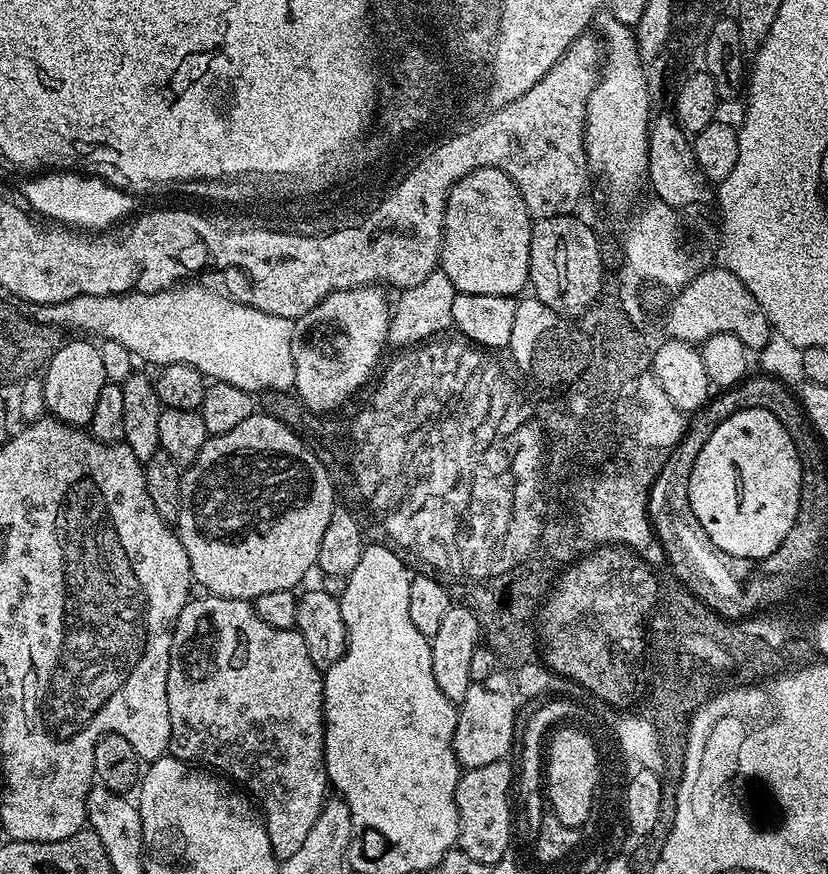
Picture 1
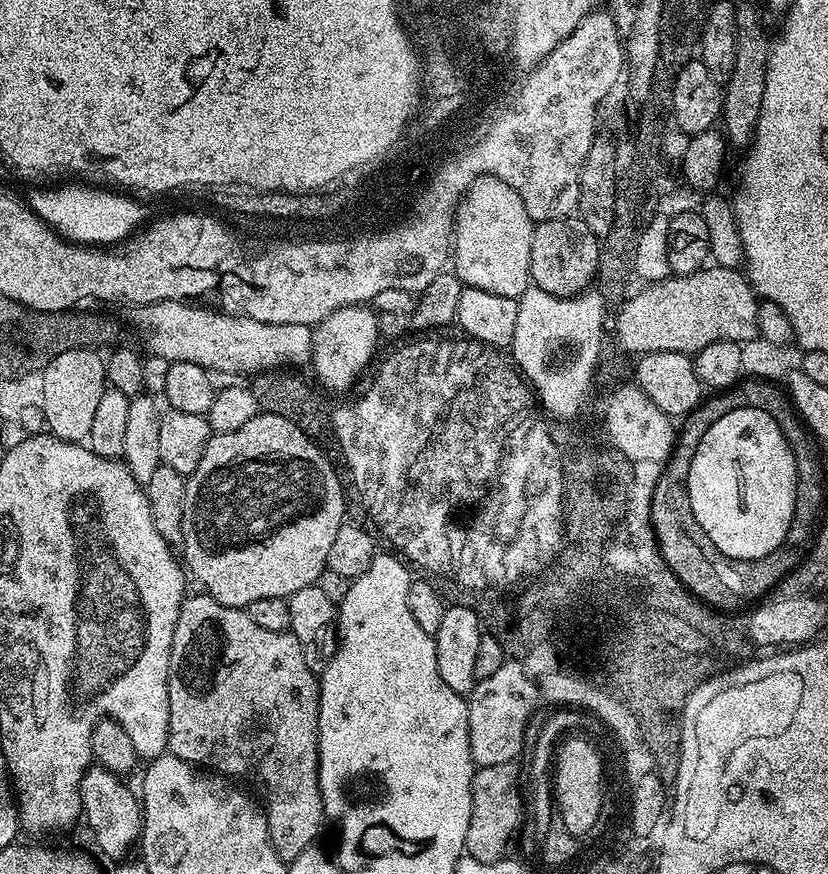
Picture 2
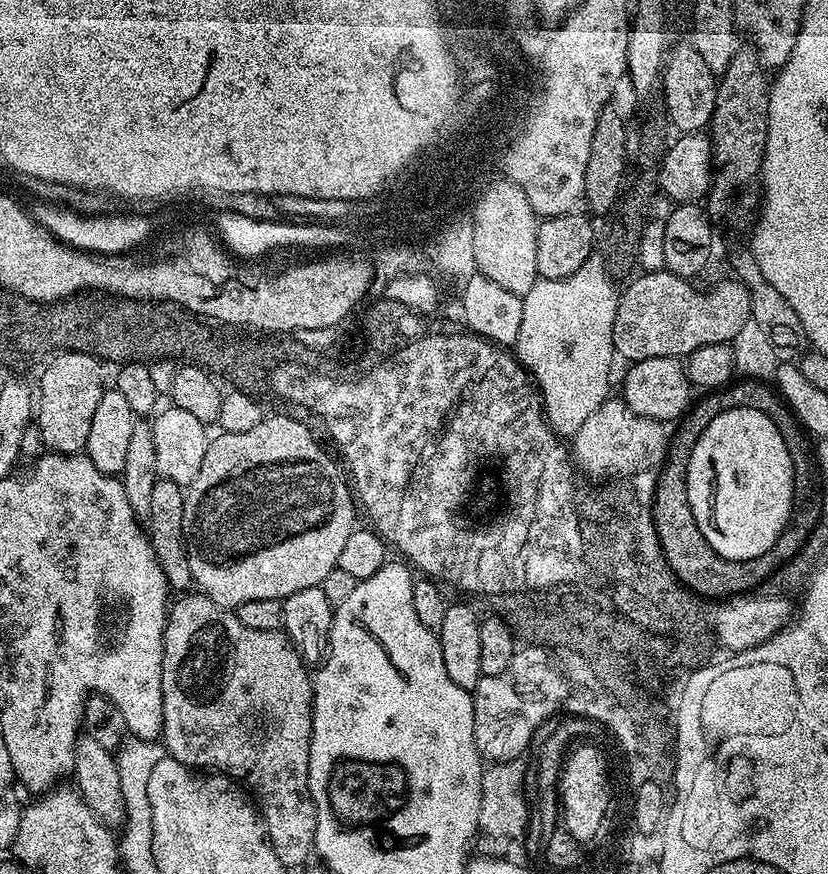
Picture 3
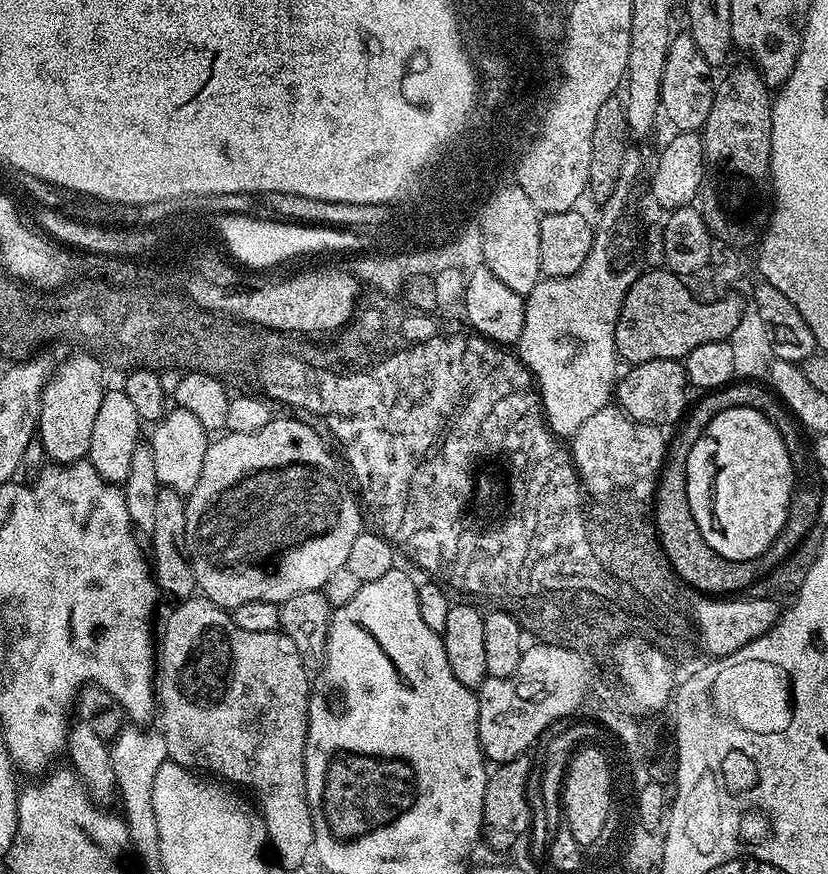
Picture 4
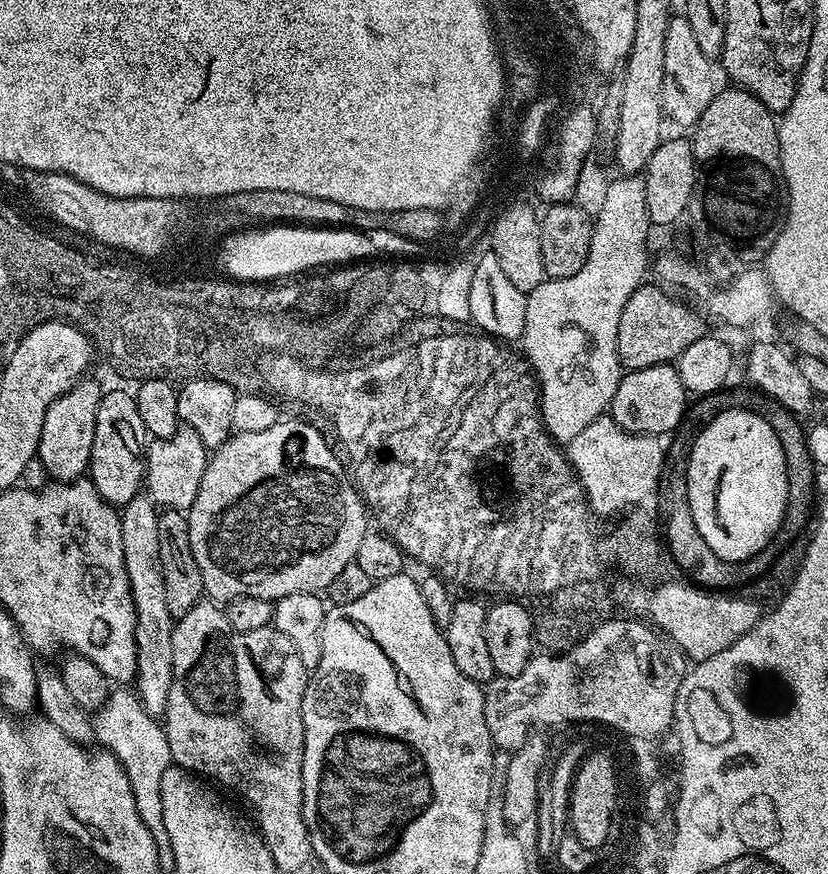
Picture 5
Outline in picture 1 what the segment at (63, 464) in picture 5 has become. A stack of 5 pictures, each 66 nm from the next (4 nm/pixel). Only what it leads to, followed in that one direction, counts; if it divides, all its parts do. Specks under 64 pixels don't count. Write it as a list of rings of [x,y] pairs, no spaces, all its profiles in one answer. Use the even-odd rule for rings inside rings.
[[[72,340],[61,343],[59,350],[50,358],[44,374],[44,407],[55,419],[73,426],[91,425],[94,418],[94,406],[98,403],[98,394],[102,386],[108,383],[106,366],[102,366],[102,354],[99,347],[88,340]]]

